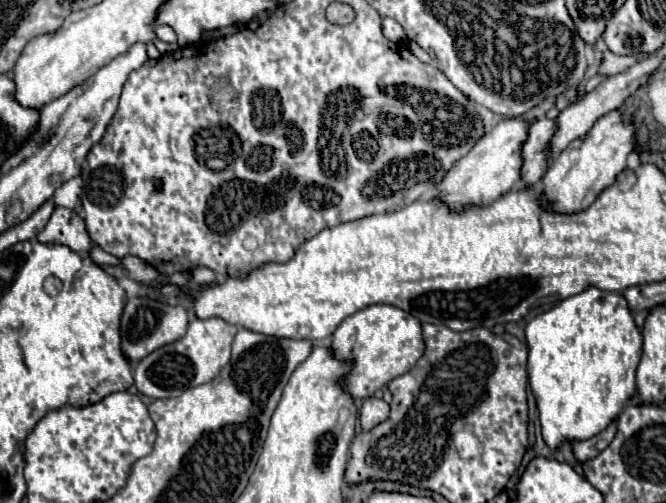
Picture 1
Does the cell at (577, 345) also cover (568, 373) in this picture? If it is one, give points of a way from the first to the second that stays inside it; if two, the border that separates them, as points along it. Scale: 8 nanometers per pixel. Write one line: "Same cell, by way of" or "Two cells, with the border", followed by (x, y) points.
Same cell, by way of (575, 372)

